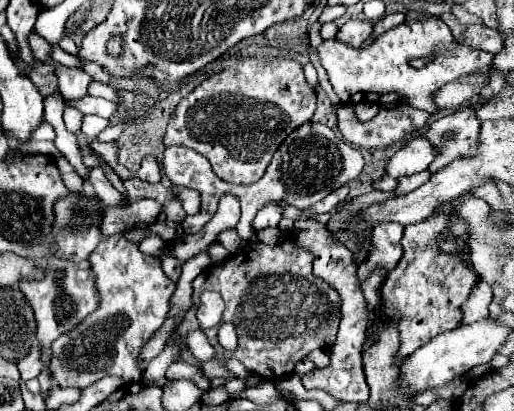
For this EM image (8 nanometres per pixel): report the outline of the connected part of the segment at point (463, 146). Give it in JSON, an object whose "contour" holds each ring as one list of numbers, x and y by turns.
{"contour":[[484,103,449,114,431,124,427,137,435,143,437,143,437,139,441,139,441,135,451,133,439,145,443,149,439,159,435,159,429,165,431,173,435,173,441,167,447,167,451,163,451,159,455,159,455,157,473,155,473,151,477,151,477,131,481,129,481,122,475,117,475,109,482,104]]}

